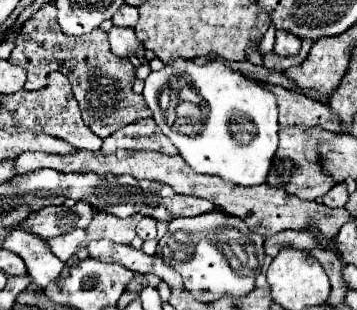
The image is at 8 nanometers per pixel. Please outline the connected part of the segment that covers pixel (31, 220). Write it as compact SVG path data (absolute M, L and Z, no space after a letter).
M78 201L74 207L44 207L38 213L30 215L20 229L30 231L40 235L42 239L50 239L50 237L58 237L64 235L76 227L86 229L92 221L92 217L96 215L98 209L92 209L92 205L88 205L86 201Z

